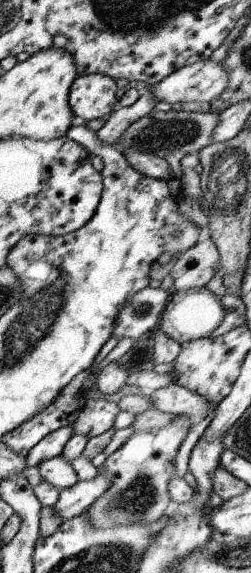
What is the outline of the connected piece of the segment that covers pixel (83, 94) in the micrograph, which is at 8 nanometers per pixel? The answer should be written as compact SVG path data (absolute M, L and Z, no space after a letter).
M104 74L76 76L69 85L67 102L73 115L84 121L100 119L116 107L116 82Z

